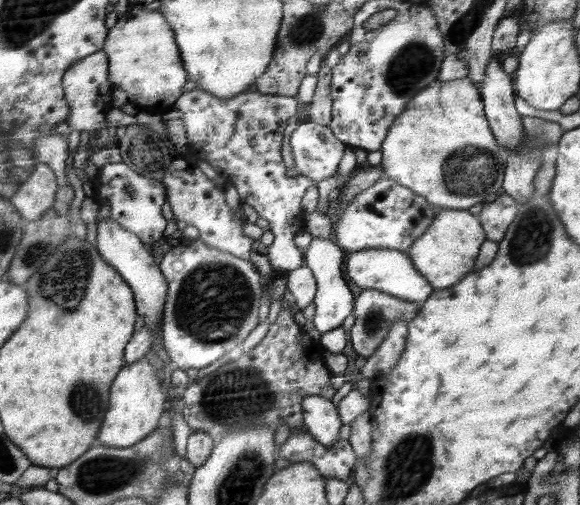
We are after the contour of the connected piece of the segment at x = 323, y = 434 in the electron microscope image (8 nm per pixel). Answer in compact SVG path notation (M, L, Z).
M308 395L302 400L306 430L323 446L331 446L340 439L342 420L337 406L329 398Z

